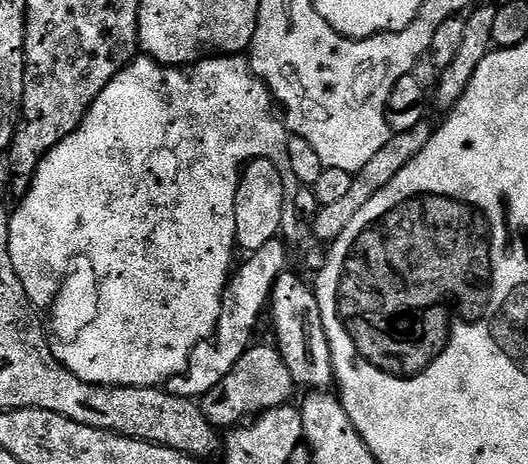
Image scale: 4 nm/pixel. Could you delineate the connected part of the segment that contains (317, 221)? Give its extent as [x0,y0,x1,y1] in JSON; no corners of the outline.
[312,122,435,242]

